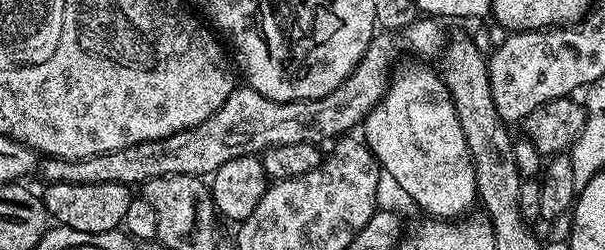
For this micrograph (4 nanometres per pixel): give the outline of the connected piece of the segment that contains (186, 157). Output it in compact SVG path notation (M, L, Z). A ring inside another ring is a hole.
M419 17L411 25L407 25L402 31L396 33L377 33L365 50L365 55L357 63L356 69L352 71L327 97L322 99L308 99L307 101L295 101L294 103L280 103L271 101L263 97L255 89L247 85L234 86L232 93L223 101L223 105L207 121L203 121L194 127L183 129L179 133L171 133L171 137L163 137L155 141L143 141L139 145L131 145L123 149L115 149L107 153L99 153L91 157L82 159L55 159L46 158L40 164L39 175L45 178L46 184L50 183L70 183L71 185L103 185L104 183L122 183L124 187L132 188L133 183L144 185L149 179L155 177L167 177L168 175L195 175L198 177L212 176L213 172L218 171L227 161L235 157L244 155L260 156L269 147L279 145L299 145L300 143L324 144L324 139L330 141L344 136L353 126L364 124L365 118L375 109L377 104L386 91L389 90L389 80L391 78L391 68L394 66L393 58L397 51L410 51L410 56L416 57L421 61L433 61L445 50L447 34L440 27L438 20L433 17Z

